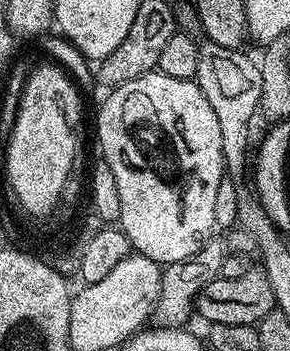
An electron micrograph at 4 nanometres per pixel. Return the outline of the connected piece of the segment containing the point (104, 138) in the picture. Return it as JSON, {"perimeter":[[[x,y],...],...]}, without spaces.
{"perimeter":[[[157,69],[136,77],[136,81],[128,81],[124,85],[113,88],[107,95],[110,96],[103,101],[102,108],[98,111],[98,143],[102,146],[101,158],[112,169],[112,177],[116,177],[116,189],[120,193],[120,230],[130,239],[130,246],[137,254],[152,257],[152,261],[156,261],[160,265],[191,259],[202,248],[203,243],[211,238],[212,232],[215,230],[216,189],[220,189],[220,181],[224,177],[220,124],[216,119],[216,113],[212,111],[212,107],[196,82],[189,79],[176,81],[176,77],[168,77]]]}

